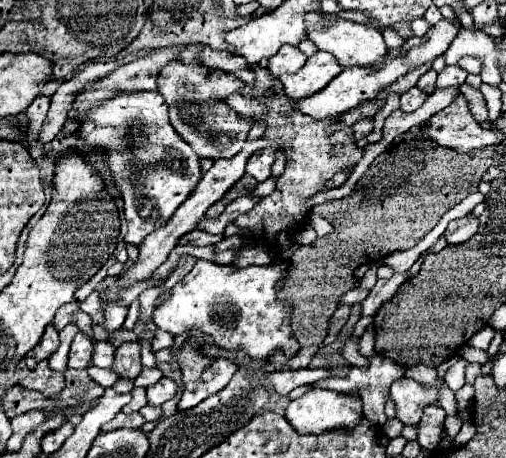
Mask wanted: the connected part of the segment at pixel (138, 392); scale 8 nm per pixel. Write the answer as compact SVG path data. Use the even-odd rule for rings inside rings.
M134 387L132 389L132 401L128 405L122 407L124 413L134 413L134 411L140 411L144 405L148 405L146 401L146 389L144 387Z

